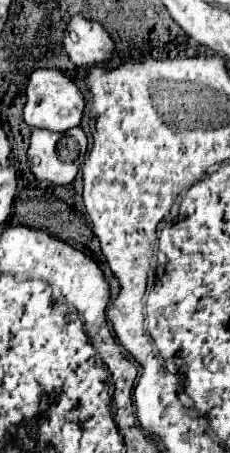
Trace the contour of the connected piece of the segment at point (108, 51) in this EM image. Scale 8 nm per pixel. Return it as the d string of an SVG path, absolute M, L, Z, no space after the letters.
M73 16L65 26L63 46L75 66L91 66L105 62L113 54L113 40L103 30L99 22L85 20L83 16Z

